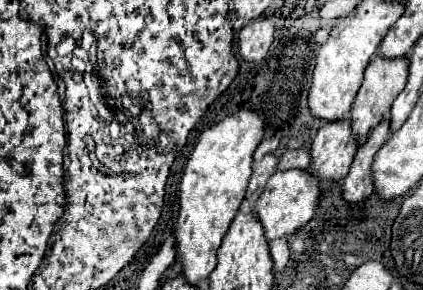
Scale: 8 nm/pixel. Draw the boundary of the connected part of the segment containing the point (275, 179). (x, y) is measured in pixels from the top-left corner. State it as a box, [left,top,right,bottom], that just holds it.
[255,168,323,240]

